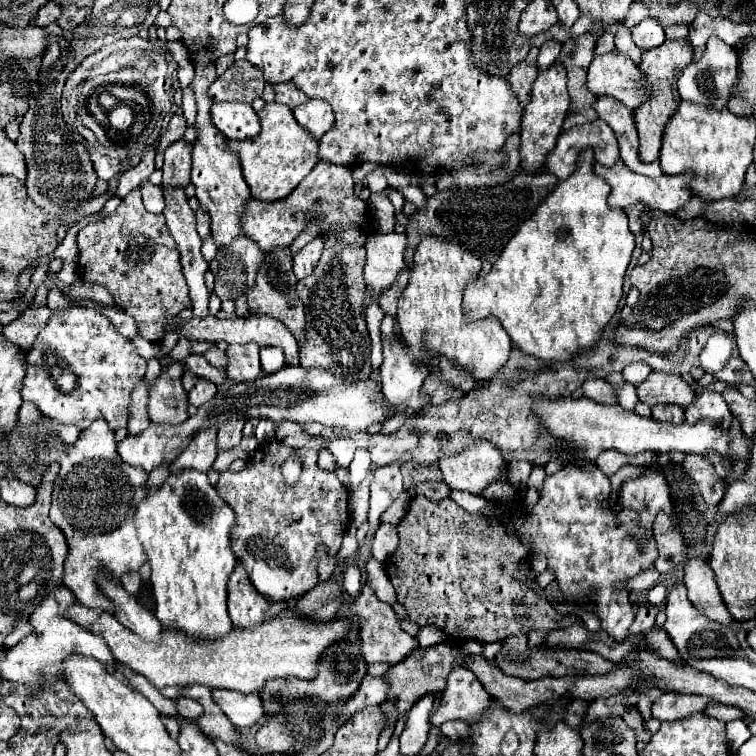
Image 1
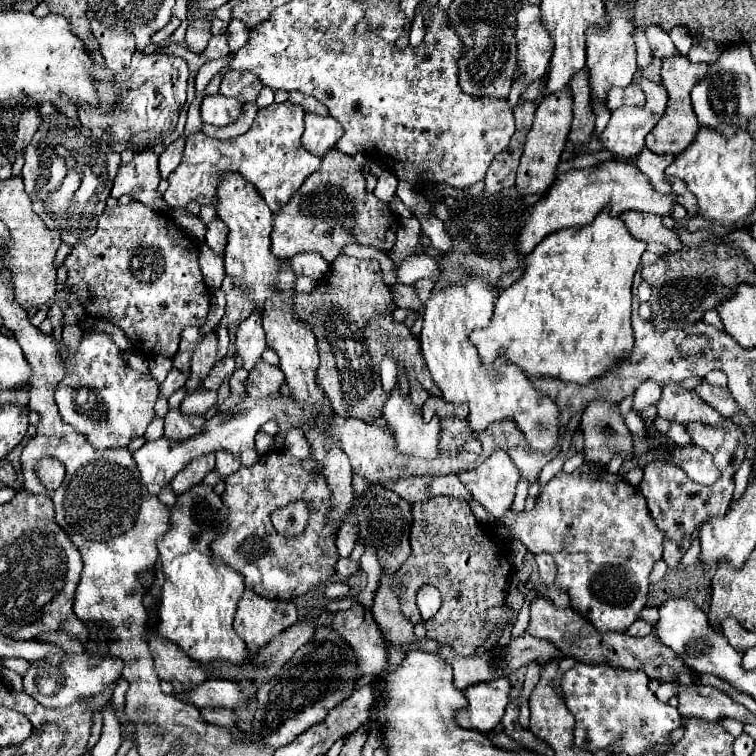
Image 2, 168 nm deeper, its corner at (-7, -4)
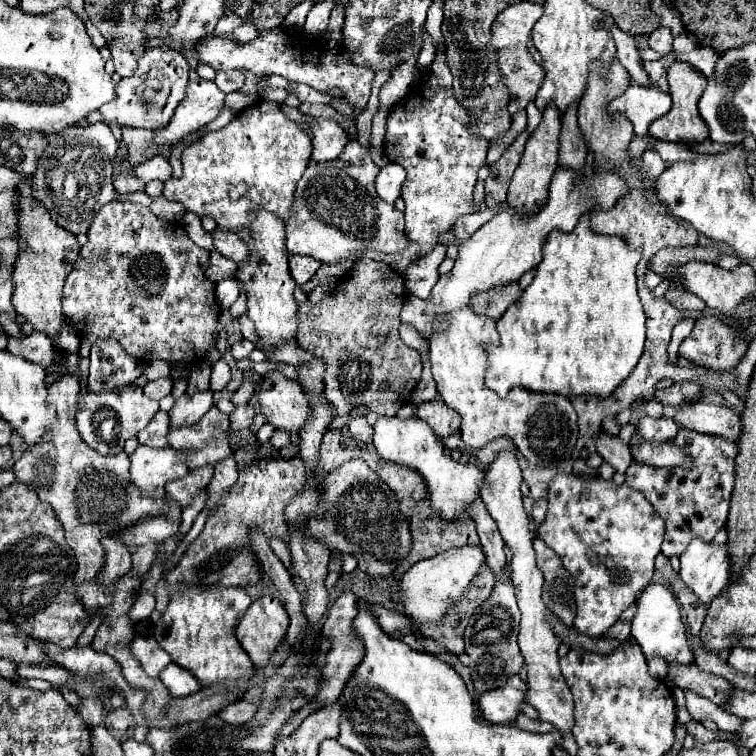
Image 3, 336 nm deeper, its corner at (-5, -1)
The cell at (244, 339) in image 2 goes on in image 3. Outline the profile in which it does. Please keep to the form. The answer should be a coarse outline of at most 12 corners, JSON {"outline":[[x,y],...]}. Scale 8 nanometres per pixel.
{"outline":[[243,378],[243,386],[233,394],[231,402],[241,404],[253,396],[251,378]]}

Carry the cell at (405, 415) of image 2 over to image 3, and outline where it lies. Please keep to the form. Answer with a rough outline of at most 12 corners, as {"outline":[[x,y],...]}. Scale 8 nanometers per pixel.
{"outline":[[417,418],[375,422],[387,462],[425,478],[433,510],[455,520],[479,496],[483,470],[445,454]]}

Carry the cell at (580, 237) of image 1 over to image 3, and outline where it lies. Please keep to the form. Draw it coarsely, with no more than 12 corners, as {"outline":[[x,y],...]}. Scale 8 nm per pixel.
{"outline":[[553,230],[485,384],[611,394],[645,314],[623,238]]}

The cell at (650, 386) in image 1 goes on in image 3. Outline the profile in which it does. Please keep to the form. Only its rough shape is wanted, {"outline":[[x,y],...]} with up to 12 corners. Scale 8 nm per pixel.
{"outline":[[687,402],[679,428],[737,440],[741,418],[727,406]]}

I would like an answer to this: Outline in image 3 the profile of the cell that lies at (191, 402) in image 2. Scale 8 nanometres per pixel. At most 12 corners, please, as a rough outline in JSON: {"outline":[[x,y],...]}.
{"outline":[[213,392],[183,394],[169,410],[171,426],[195,424]]}

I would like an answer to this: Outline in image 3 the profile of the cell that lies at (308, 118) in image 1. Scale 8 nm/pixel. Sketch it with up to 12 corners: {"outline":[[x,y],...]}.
{"outline":[[283,108],[291,120],[311,130],[313,160],[333,160],[349,142],[339,122],[313,118],[299,108]]}

